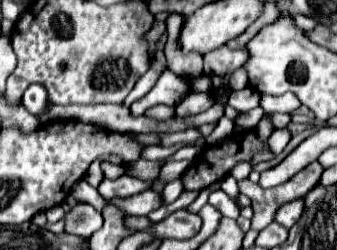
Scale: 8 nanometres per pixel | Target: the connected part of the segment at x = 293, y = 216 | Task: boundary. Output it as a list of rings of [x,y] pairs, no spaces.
[[[295,199],[291,203],[285,203],[285,205],[281,205],[281,211],[277,211],[275,221],[281,223],[283,227],[291,229],[299,221],[299,217],[303,213],[303,207],[305,207],[305,199]]]

